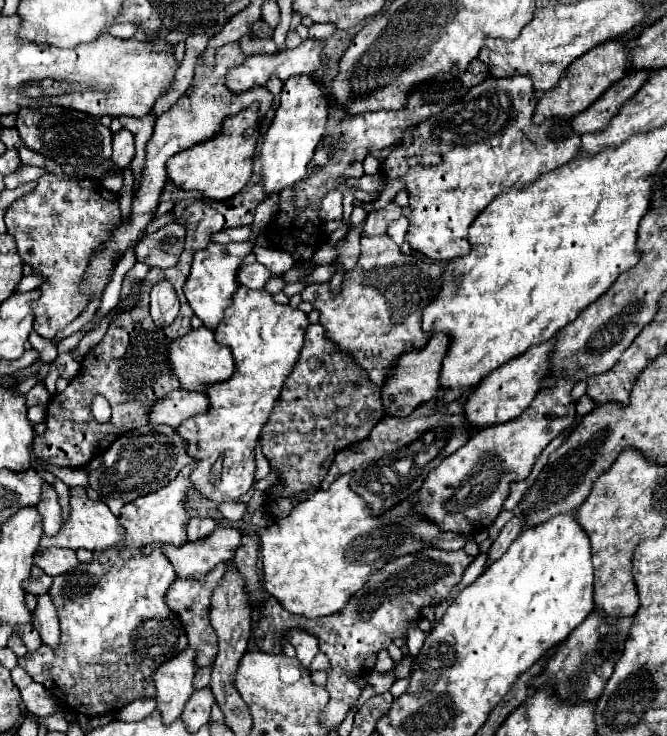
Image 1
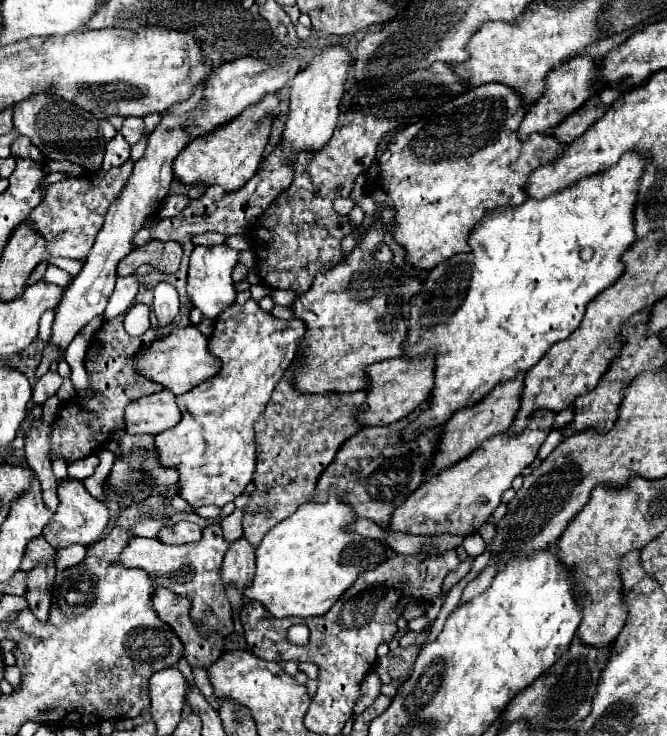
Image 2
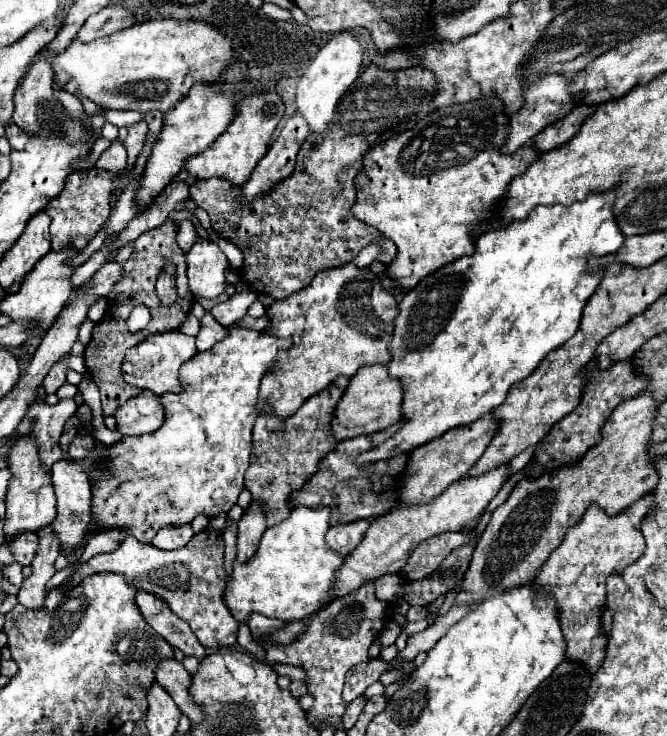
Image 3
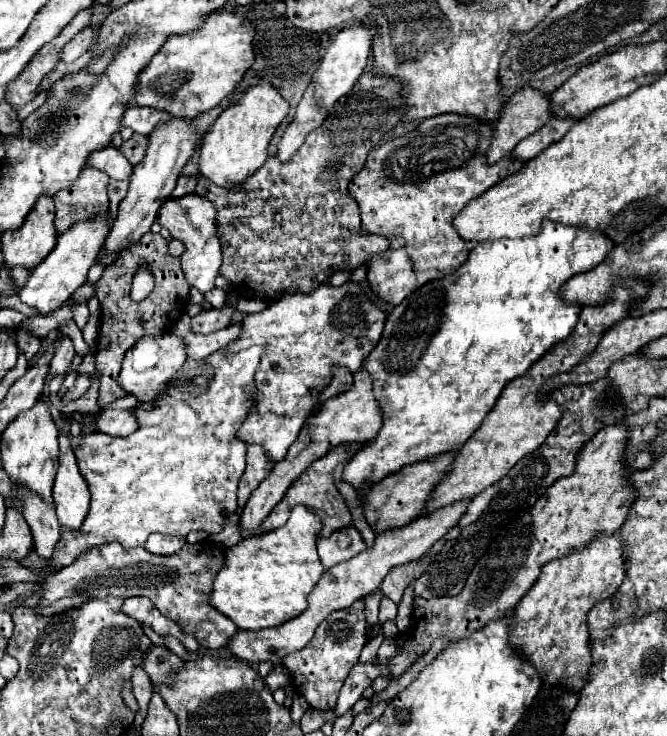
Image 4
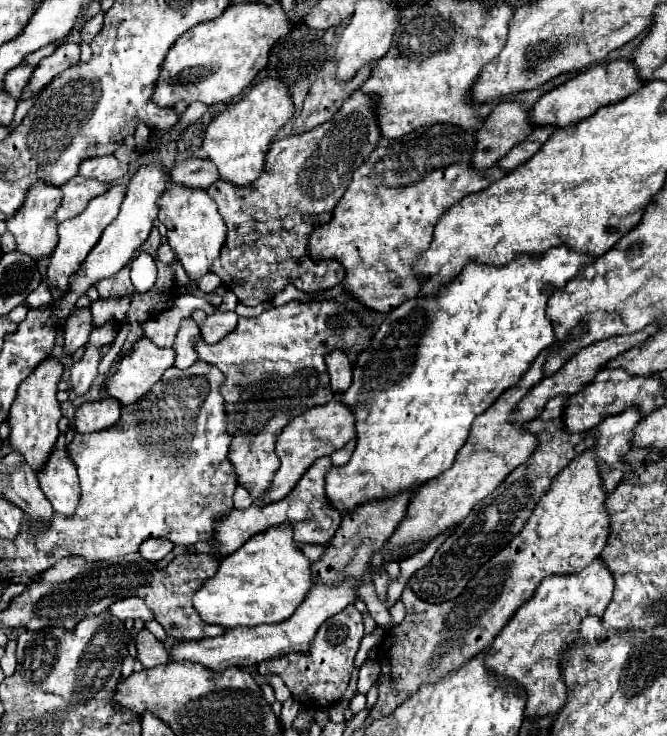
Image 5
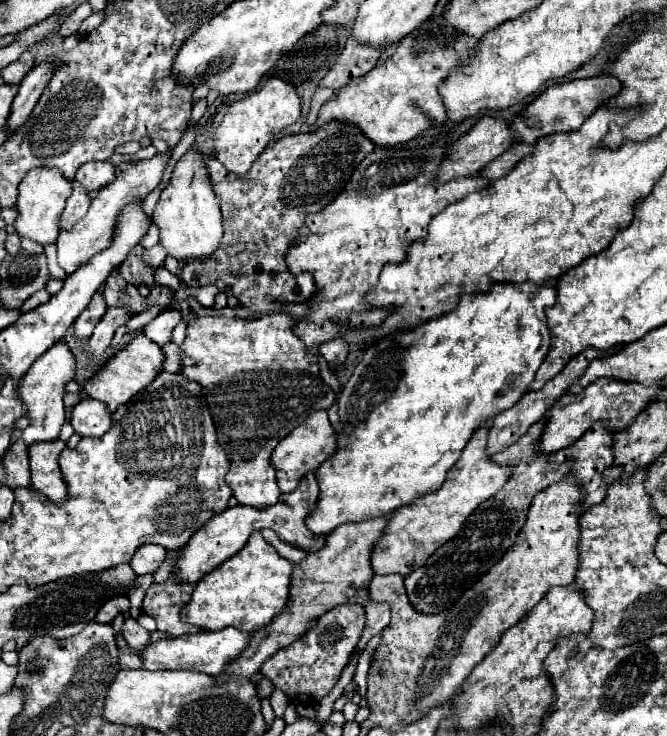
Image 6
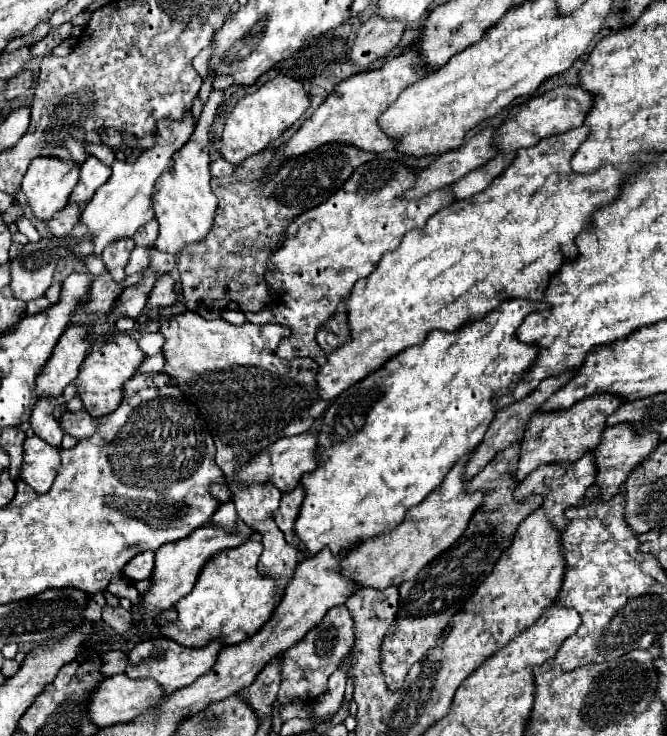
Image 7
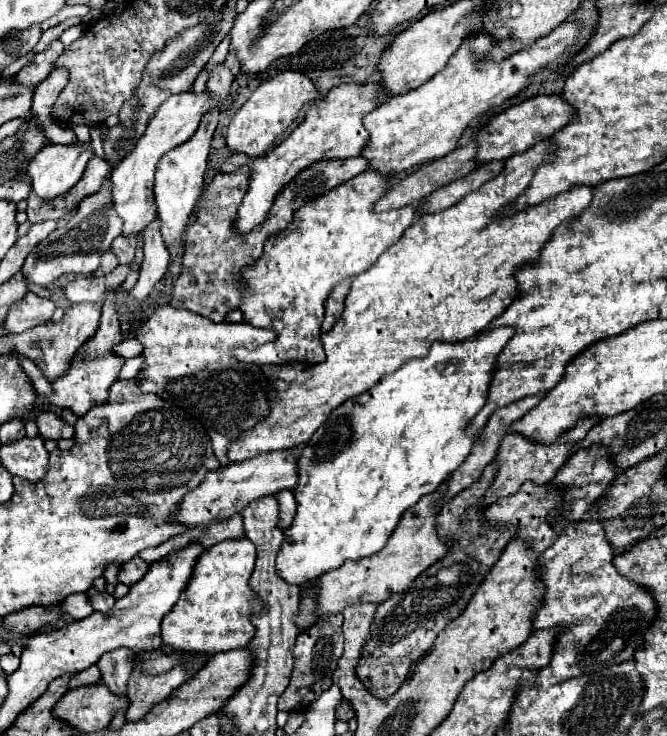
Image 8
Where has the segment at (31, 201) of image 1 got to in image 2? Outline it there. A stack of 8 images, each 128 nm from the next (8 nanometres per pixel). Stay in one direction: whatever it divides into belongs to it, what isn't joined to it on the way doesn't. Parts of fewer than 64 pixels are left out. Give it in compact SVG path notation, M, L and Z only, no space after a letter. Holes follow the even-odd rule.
M128 160L120 168L82 174L78 178L64 178L44 188L44 200L30 212L28 224L46 240L46 250L50 256L68 256L74 260L88 256L110 204L120 196L128 176L132 174L132 166L132 160ZM50 308L50 310L44 312L44 316L42 316L42 320L40 320L40 332L38 332L38 336L40 336L44 342L48 342L48 340L52 338L54 314L56 314L56 308Z

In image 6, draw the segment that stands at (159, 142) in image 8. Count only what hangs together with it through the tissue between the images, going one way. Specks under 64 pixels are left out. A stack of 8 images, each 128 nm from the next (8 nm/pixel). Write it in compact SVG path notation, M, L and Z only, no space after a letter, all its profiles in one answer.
M170 152L156 154L150 160L118 166L116 180L96 192L96 196L92 198L88 214L80 222L76 222L72 226L72 230L68 230L68 232L64 230L58 236L58 242L56 242L56 246L58 246L58 264L66 274L72 274L74 270L78 270L82 264L86 264L94 256L94 252L100 252L102 248L106 248L106 244L110 244L110 232L114 232L114 220L116 220L118 212L126 204L130 204L130 200L136 200L136 198L144 200L144 196L158 186L168 158L170 158Z

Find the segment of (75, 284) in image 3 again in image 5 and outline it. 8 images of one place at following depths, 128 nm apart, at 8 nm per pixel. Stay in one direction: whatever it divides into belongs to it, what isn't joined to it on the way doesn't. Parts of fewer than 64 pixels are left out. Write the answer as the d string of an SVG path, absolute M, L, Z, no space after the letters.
M178 154L176 164L170 172L170 180L186 188L206 190L212 182L218 180L218 170L214 168L214 164L210 164L210 160Z

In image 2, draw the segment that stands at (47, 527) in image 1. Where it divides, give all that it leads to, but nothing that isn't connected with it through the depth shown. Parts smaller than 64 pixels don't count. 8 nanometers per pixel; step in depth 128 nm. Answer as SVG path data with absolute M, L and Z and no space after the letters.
M28 422L22 424L22 430L26 432L26 460L34 474L40 480L42 486L42 500L44 504L56 512L58 510L58 494L56 494L56 478L50 468L50 426L36 422L34 426L28 426Z

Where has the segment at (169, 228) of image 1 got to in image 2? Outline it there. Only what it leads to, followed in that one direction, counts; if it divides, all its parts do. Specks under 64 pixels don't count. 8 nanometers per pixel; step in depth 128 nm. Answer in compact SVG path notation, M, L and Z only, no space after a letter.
M148 240L146 244L134 248L122 264L118 264L118 276L128 276L132 270L136 270L142 264L152 264L160 272L172 274L178 270L182 258L182 246L174 240L162 242L162 240Z

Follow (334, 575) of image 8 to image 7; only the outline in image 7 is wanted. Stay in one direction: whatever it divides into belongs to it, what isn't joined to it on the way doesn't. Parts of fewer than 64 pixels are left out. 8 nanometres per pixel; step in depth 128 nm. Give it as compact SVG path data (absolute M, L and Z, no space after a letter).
M472 452L462 456L458 464L446 474L444 482L438 490L434 490L420 506L410 508L406 518L390 532L380 534L362 542L354 548L342 562L342 572L350 576L360 586L372 588L388 588L392 584L400 586L406 580L412 580L430 560L434 560L440 552L450 548L466 530L472 512L484 502L484 492L468 492L464 480L464 466L468 464Z

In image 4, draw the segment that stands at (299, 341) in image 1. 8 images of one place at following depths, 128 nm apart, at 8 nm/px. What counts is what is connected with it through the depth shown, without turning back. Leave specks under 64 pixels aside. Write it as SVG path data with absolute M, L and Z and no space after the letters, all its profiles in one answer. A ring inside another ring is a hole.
M250 346L234 354L222 348L204 360L188 360L178 376L174 376L174 380L170 382L170 392L166 394L166 398L142 402L138 406L138 422L142 424L138 432L126 438L114 438L102 432L82 436L74 452L80 472L92 492L90 512L78 532L62 528L62 536L54 550L54 560L42 560L34 552L30 552L22 566L34 570L40 570L44 566L62 568L72 564L80 552L100 548L114 540L118 540L124 548L144 546L148 536L154 532L168 536L186 536L192 530L204 530L210 534L220 532L226 526L228 514L238 508L236 492L238 480L246 468L246 442L242 442L236 432L242 420L254 410L254 374L264 352L266 346ZM246 386L250 386L252 394L246 394Z

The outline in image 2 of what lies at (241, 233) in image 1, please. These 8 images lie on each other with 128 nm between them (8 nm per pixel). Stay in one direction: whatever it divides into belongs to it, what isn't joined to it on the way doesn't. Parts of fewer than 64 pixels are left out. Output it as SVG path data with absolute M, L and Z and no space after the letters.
M210 232L210 234L200 234L200 236L196 236L196 238L194 238L194 244L196 244L196 246L198 246L198 244L224 244L226 238L228 238L228 236L224 236L224 234L214 234L214 232Z

